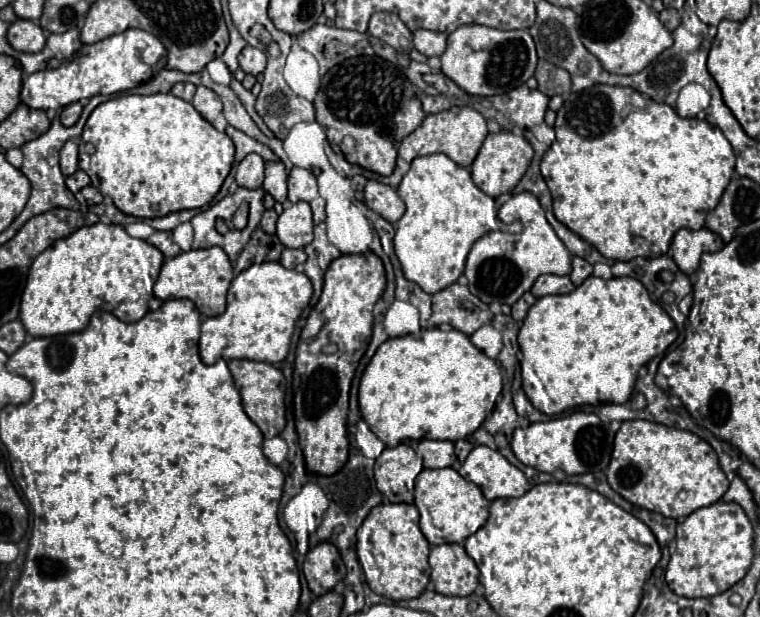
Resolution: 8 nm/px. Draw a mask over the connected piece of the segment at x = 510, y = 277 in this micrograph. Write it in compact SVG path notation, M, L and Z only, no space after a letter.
M523 191L519 195L513 195L501 209L499 219L503 223L519 221L523 225L523 231L513 235L502 231L492 231L483 235L479 241L475 241L473 249L467 255L465 265L465 277L469 279L469 291L483 299L485 303L499 301L513 305L525 291L531 289L535 279L545 273L553 275L569 275L571 273L571 253L563 245L563 241L557 237L553 227L545 219L545 211L535 195L529 191Z

